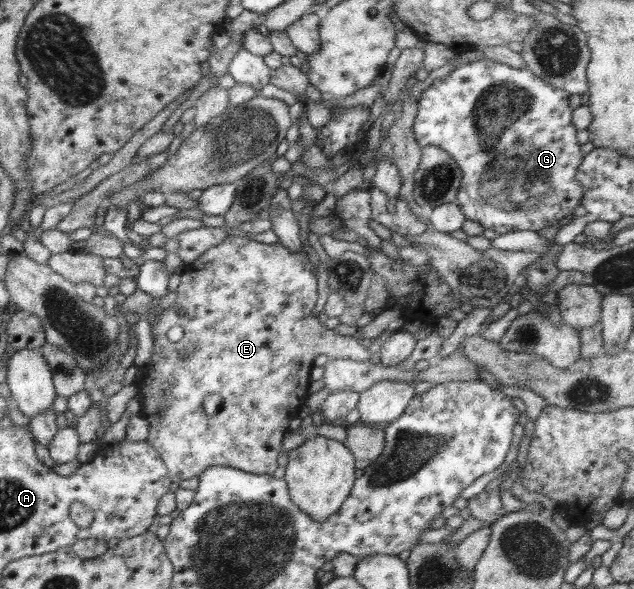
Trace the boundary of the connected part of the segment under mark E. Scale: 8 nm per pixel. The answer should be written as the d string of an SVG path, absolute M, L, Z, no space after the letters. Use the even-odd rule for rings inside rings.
M231 235L223 239L221 244L206 250L197 260L184 264L184 270L180 274L181 281L176 288L177 299L172 307L163 309L156 322L151 325L154 347L152 356L145 366L138 368L141 372L139 380L132 385L137 388L137 398L141 401L140 416L149 424L148 444L157 451L170 472L172 482L179 483L181 480L189 480L193 476L198 476L203 469L210 466L224 466L236 468L243 472L250 472L258 475L273 475L278 467L277 456L281 451L284 433L287 432L289 424L293 418L299 416L302 407L310 396L309 388L311 383L310 373L314 367L314 361L321 354L325 354L333 360L353 360L357 362L370 362L373 354L369 353L368 347L362 345L356 336L338 335L334 329L326 329L325 325L313 315L313 308L317 304L317 277L313 274L313 265L307 259L307 253L294 253L279 242L269 245L258 242L250 237L239 238ZM172 326L183 328L183 339L178 342L169 341L167 331ZM209 394L219 394L221 396L221 406L219 412L213 416L206 416L201 410L203 398Z

